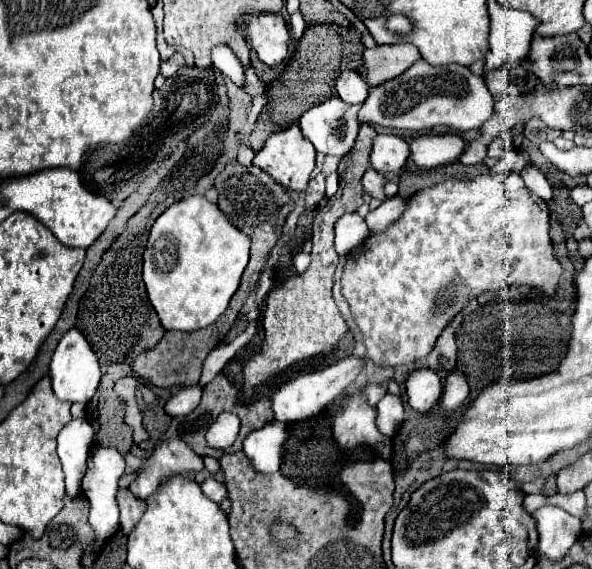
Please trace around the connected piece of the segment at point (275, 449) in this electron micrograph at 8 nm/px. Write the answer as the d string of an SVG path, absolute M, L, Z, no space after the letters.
M273 420L263 428L247 434L247 438L243 440L243 452L247 454L257 472L273 474L281 468L285 440L285 424Z

